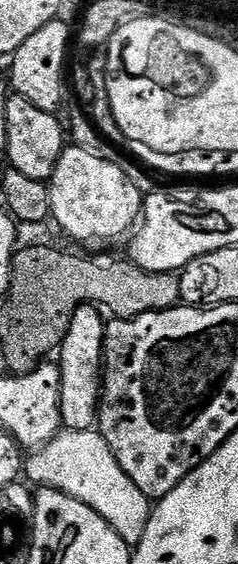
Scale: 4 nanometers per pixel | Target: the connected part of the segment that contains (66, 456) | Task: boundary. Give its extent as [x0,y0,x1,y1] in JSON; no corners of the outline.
[24,428,152,547]

